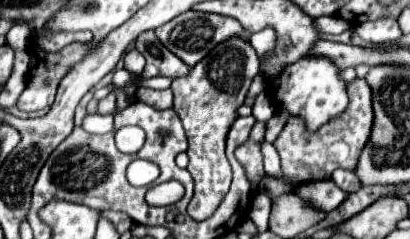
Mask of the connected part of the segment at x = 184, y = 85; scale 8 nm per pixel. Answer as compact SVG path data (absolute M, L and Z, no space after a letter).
M229 37L213 49L213 55L199 61L191 69L191 75L179 77L171 83L173 109L179 115L189 139L187 171L193 177L194 193L187 213L197 221L203 221L215 213L215 207L219 207L219 201L223 201L231 185L231 167L225 157L225 137L229 125L237 117L237 107L243 105L245 93L253 77L259 73L259 65L261 61L247 39Z

